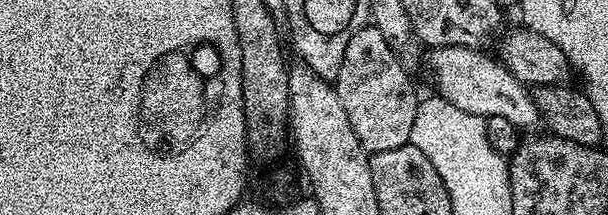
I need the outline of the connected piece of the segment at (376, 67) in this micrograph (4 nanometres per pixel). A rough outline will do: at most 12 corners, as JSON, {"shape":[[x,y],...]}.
{"shape":[[352,30],[333,86],[368,153],[410,143],[421,99],[391,40]]}

